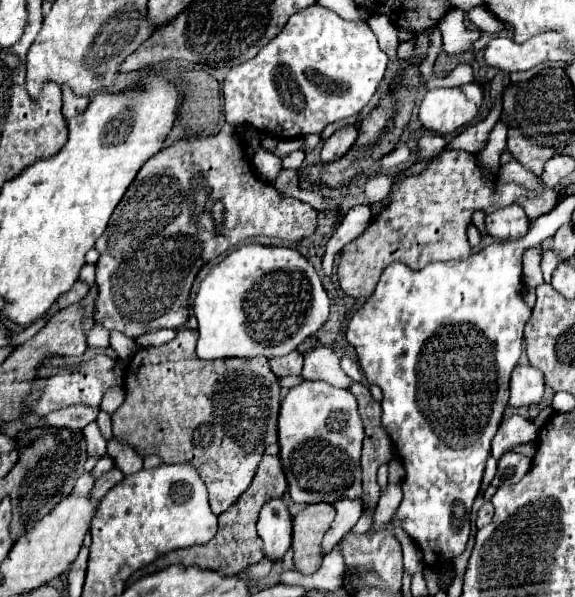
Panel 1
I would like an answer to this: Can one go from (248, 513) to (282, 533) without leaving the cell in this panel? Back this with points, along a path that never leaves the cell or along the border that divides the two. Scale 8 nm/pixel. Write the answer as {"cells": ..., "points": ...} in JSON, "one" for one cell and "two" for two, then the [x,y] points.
{"cells":"two","points":[[265,557],[263,542],[257,533],[259,513],[262,506],[268,500],[283,498]]}

